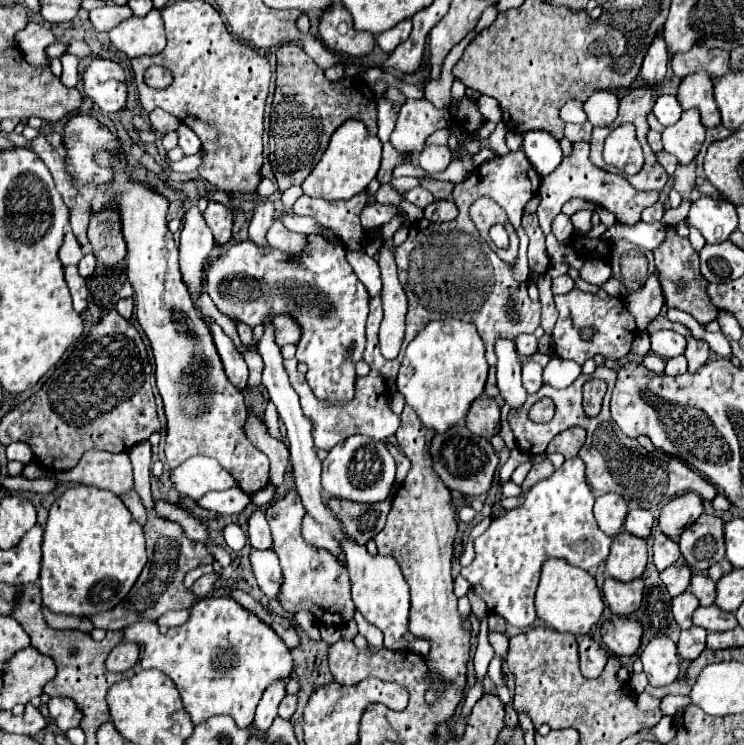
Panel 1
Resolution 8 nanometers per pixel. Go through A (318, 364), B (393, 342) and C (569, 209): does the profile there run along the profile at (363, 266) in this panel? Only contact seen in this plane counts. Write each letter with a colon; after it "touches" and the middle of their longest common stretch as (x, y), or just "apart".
A: touches (356, 274)
B: touches (380, 278)
C: apart

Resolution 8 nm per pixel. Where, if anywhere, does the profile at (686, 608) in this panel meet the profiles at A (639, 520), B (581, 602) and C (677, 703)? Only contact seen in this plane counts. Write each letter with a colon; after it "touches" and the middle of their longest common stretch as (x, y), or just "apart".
A: apart
B: apart
C: apart

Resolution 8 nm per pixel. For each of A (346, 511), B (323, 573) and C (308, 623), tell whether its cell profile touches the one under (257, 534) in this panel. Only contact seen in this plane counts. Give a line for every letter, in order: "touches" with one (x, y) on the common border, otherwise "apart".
A: apart
B: touches (269, 528)
C: apart

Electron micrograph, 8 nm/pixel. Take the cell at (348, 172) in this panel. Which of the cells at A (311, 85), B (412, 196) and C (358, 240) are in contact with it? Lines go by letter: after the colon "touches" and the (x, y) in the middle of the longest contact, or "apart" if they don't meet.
A: touches (331, 137)
B: apart
C: touches (335, 199)

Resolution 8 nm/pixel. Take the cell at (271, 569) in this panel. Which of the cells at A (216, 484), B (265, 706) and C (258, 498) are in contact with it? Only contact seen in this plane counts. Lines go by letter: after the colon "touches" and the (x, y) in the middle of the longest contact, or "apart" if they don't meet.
A: apart
B: apart
C: apart

